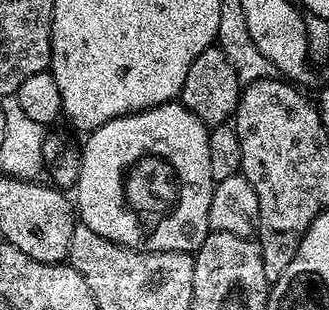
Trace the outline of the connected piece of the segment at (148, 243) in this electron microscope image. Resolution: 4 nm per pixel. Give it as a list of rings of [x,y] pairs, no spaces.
[[[180,103],[157,105],[151,109],[145,109],[142,113],[129,113],[127,117],[117,117],[108,123],[104,123],[98,129],[89,134],[90,137],[82,145],[82,168],[80,179],[76,186],[76,213],[81,224],[86,225],[96,235],[104,235],[104,239],[114,241],[118,245],[127,245],[129,249],[144,249],[148,253],[188,253],[195,254],[204,243],[204,239],[212,231],[208,219],[208,207],[212,207],[212,191],[215,181],[212,179],[212,170],[208,164],[208,139],[210,129],[192,111],[188,111]]]

